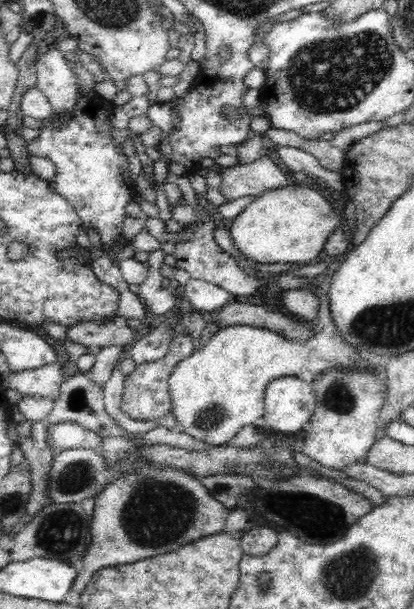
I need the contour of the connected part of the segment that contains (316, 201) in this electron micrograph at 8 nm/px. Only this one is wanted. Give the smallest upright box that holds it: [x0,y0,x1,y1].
[226,183,344,266]

